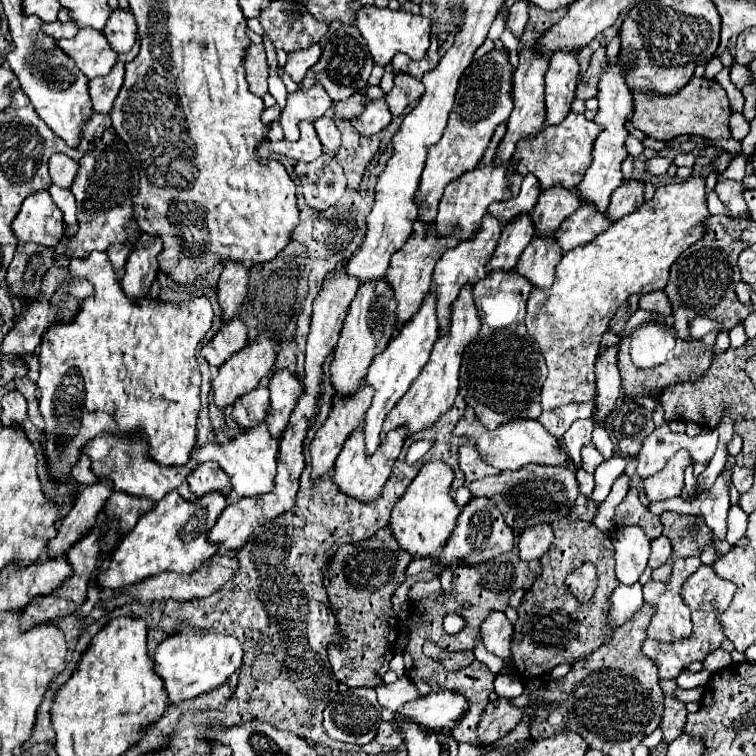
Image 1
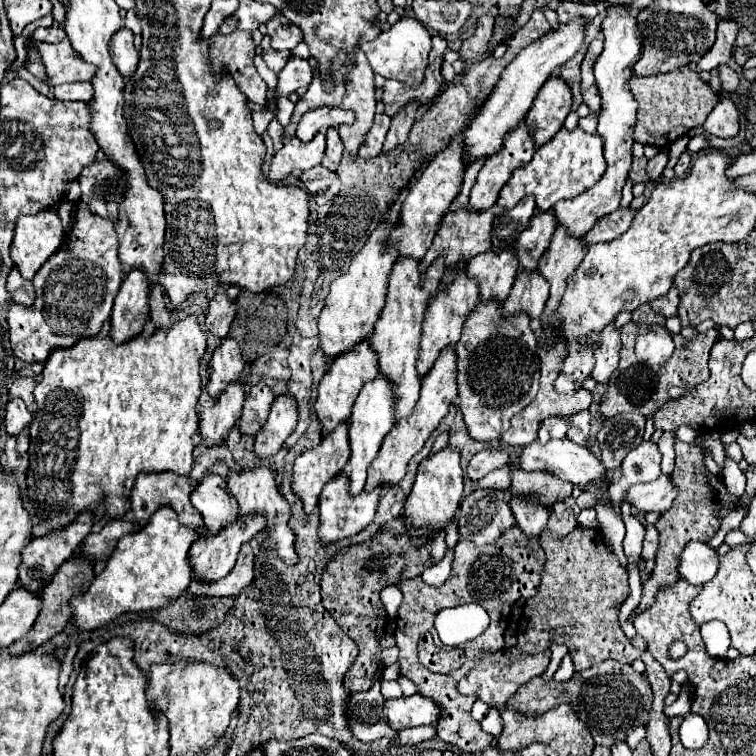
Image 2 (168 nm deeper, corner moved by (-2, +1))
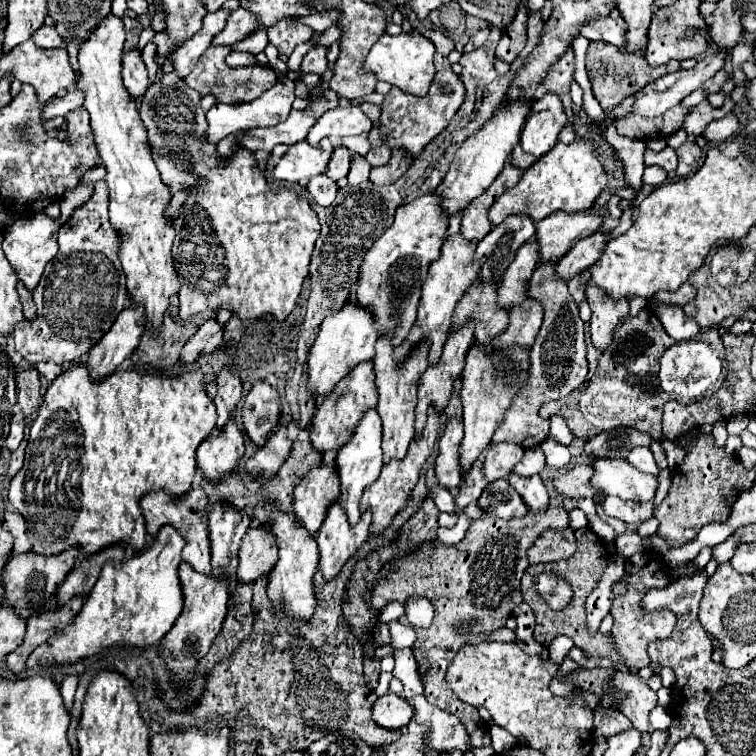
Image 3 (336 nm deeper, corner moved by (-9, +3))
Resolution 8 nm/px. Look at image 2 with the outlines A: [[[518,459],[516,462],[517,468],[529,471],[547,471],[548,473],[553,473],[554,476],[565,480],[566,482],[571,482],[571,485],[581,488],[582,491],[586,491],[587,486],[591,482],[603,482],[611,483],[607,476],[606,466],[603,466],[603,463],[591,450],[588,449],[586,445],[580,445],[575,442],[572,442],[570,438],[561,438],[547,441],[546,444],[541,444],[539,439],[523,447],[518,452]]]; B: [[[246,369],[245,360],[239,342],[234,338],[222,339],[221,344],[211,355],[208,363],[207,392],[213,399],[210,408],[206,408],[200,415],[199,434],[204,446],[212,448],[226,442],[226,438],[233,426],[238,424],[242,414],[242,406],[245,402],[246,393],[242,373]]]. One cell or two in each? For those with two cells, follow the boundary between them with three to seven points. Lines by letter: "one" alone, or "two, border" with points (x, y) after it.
A: one
B: two, border (241, 378), (233, 381), (215, 401)

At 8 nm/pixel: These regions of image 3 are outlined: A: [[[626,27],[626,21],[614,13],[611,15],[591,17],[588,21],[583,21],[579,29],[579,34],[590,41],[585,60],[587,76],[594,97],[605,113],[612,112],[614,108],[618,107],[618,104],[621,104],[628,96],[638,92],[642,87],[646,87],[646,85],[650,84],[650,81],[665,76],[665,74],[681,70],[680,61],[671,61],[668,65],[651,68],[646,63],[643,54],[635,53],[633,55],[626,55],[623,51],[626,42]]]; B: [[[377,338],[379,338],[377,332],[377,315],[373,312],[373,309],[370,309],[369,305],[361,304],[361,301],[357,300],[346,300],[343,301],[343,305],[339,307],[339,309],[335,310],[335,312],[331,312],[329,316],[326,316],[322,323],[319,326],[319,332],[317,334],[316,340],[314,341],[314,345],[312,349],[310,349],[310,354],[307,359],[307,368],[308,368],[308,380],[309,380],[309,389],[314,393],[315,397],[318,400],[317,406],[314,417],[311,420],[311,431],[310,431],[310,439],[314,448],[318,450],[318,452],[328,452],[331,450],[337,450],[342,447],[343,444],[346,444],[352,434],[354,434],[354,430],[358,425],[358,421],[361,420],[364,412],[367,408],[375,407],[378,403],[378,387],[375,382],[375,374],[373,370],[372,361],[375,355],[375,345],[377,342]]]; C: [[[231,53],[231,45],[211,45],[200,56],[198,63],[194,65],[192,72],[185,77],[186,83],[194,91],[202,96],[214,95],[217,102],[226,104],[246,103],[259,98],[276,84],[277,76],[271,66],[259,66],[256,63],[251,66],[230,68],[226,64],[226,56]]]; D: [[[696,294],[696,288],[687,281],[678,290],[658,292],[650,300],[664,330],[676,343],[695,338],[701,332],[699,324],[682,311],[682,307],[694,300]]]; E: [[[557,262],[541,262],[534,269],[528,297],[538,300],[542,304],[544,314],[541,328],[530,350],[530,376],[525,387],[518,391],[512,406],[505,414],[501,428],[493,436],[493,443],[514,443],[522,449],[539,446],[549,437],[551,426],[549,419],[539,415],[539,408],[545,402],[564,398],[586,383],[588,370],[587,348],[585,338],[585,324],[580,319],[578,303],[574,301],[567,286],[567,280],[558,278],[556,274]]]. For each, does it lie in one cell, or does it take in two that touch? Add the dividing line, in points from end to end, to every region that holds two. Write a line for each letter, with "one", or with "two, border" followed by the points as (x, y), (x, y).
A: two, border (590, 41), (601, 39), (613, 43), (622, 50)
B: two, border (371, 361), (362, 360), (318, 400)
C: one
D: two, border (653, 296), (660, 303), (681, 307)
E: one

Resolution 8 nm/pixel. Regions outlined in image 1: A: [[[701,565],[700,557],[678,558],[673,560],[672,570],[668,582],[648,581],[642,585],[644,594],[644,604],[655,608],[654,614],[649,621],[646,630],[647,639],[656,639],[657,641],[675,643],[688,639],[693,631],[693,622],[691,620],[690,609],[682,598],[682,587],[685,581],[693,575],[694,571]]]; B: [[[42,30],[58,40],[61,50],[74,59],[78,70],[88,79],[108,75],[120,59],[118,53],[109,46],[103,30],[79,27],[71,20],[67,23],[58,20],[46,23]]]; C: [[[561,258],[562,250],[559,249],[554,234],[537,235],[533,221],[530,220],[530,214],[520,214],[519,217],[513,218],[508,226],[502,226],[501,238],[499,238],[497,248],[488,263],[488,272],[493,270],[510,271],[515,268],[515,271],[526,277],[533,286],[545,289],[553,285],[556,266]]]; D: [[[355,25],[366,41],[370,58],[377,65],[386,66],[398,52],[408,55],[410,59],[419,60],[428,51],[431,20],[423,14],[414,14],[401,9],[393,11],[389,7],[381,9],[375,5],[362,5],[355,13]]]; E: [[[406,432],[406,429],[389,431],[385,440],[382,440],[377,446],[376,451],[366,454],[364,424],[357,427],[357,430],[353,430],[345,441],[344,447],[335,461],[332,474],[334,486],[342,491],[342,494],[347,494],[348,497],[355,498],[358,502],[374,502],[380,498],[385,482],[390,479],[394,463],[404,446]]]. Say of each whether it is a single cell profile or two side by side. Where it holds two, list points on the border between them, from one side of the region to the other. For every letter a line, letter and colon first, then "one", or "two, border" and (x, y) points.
A: one
B: two, border (82, 27), (72, 37), (57, 39)
C: two, border (535, 233), (523, 249), (515, 268)
D: one
E: one

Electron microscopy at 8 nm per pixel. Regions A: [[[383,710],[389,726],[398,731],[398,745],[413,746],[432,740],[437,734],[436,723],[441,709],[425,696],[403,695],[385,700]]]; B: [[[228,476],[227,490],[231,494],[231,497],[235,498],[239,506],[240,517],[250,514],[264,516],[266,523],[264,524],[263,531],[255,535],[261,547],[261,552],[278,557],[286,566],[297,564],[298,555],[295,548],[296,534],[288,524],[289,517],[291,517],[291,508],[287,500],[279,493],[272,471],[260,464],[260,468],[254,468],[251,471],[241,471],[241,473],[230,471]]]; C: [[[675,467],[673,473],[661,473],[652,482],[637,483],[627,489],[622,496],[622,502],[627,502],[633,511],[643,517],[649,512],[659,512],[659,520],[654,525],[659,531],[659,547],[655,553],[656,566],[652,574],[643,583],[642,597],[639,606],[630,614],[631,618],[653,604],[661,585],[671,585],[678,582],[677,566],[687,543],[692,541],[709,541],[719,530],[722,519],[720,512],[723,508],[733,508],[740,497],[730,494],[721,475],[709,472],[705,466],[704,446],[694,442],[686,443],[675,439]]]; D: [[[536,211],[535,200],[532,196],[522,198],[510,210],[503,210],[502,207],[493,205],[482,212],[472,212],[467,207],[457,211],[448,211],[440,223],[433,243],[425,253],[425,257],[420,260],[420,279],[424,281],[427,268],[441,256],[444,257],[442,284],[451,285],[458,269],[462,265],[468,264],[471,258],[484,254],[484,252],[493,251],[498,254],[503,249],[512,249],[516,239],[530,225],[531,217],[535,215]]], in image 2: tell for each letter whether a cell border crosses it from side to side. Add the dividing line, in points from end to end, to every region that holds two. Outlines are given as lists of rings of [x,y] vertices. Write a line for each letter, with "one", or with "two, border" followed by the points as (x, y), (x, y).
A: two, border (435, 725), (413, 725), (398, 731)
B: one
C: two, border (670, 475), (675, 488), (675, 496), (671, 505), (660, 514)
D: two, border (503, 211), (493, 219), (491, 225), (492, 250)

